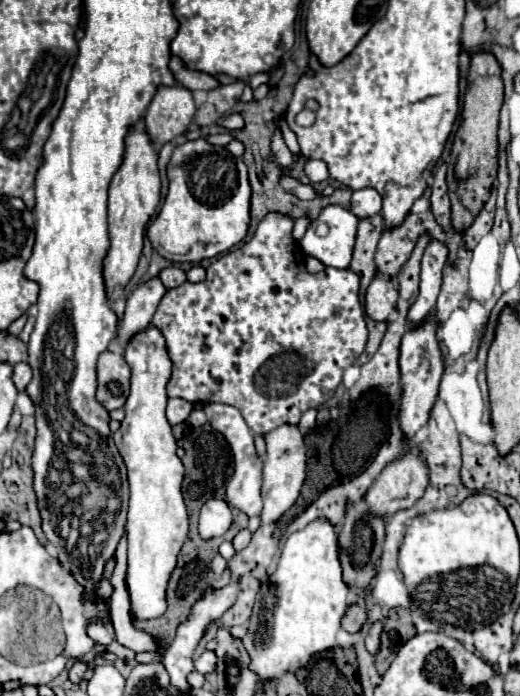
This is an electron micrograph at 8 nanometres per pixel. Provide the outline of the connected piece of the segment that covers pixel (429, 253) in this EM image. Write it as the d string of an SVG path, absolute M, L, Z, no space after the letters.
M432 238L422 256L420 294L408 312L408 320L412 324L420 324L432 312L440 286L442 286L442 268L446 264L446 260L448 260L448 246L436 238Z

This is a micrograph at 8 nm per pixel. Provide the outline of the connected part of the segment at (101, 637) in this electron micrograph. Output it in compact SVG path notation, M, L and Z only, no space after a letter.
M90 624L90 626L88 626L88 634L90 634L98 644L102 644L102 646L106 646L106 644L110 644L110 642L114 640L114 628L112 628L112 624L108 624L108 626Z

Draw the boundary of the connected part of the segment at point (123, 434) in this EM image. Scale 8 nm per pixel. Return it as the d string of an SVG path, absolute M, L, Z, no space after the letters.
M146 328L140 336L132 342L134 350L124 350L124 360L128 362L132 370L132 388L130 396L124 404L124 420L120 424L120 430L114 432L114 442L120 450L120 456L124 458L124 464L128 468L128 482L130 482L130 506L128 506L128 572L126 572L126 584L130 592L132 602L132 616L134 618L158 618L166 610L166 586L168 578L176 566L176 556L186 540L188 534L188 514L186 504L182 498L182 478L184 478L184 466L180 458L176 456L176 440L172 436L172 426L166 418L166 384L172 374L172 362L166 350L166 340L162 338L158 328Z

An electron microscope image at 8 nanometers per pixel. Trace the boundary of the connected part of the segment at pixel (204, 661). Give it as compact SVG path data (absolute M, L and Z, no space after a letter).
M210 650L202 652L202 656L196 658L194 666L196 666L196 670L198 670L200 674L208 674L208 672L212 672L212 670L216 668L216 654L210 652Z

